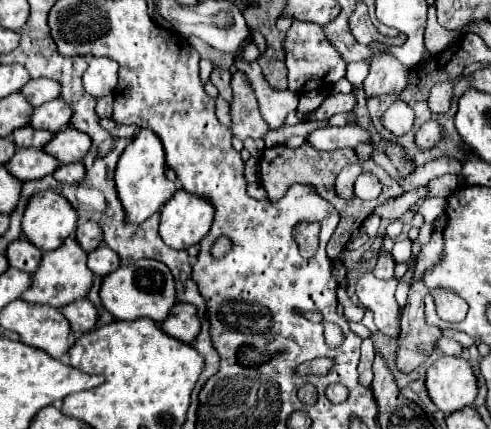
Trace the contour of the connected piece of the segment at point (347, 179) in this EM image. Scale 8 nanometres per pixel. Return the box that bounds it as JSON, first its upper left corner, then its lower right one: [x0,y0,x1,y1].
[335,164,361,198]

